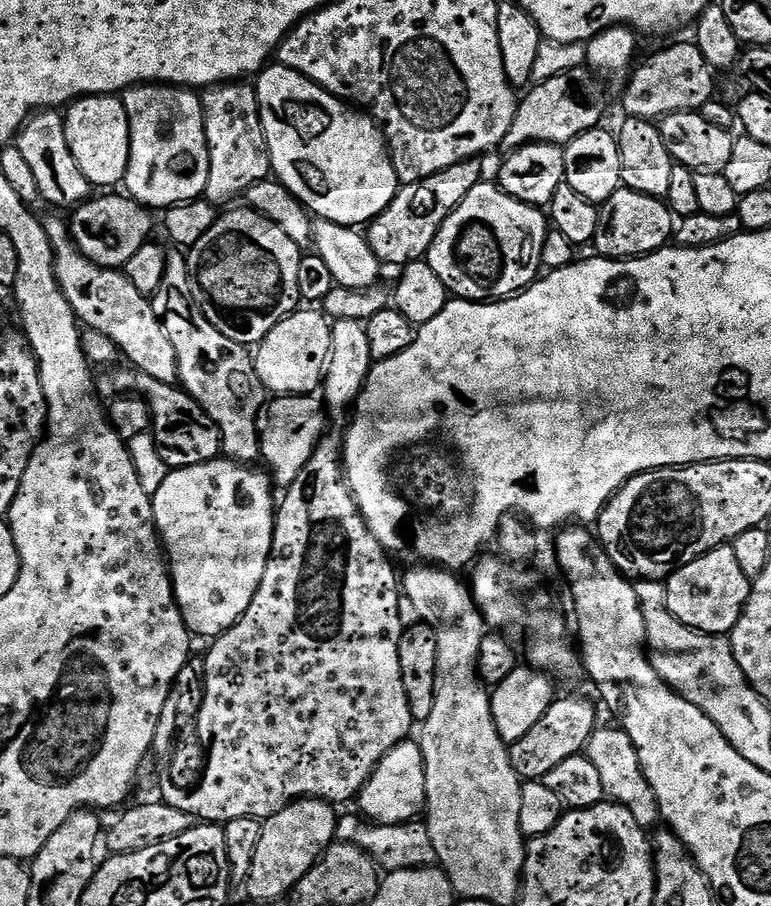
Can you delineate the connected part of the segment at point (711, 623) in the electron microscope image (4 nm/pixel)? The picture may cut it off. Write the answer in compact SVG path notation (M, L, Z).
M725 546L694 558L694 562L686 562L686 566L668 577L664 589L670 614L674 614L678 622L707 636L728 636L746 606L752 580L738 566L734 548Z

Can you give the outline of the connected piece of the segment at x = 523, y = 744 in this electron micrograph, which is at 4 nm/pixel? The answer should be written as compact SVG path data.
M568 696L565 700L557 698L552 701L546 714L538 718L538 723L509 747L510 762L521 781L543 781L544 776L550 774L550 770L554 770L554 766L566 762L566 758L581 755L585 751L588 739L597 728L596 708L590 701L583 700L580 696Z

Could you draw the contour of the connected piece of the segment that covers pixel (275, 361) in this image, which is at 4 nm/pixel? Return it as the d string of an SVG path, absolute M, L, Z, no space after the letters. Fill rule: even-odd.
M297 310L282 322L278 322L278 326L274 326L274 330L270 330L270 334L266 334L264 341L255 349L256 373L269 393L304 398L307 397L307 392L312 392L315 388L317 391L323 385L324 374L328 371L330 359L332 326L329 317L325 316L323 311L304 311Z

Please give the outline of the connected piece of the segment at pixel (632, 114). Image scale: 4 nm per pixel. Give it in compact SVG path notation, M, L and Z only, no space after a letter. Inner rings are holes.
M694 42L672 44L638 68L627 77L628 89L624 92L623 115L633 120L656 122L670 114L700 112L717 95L717 73Z

